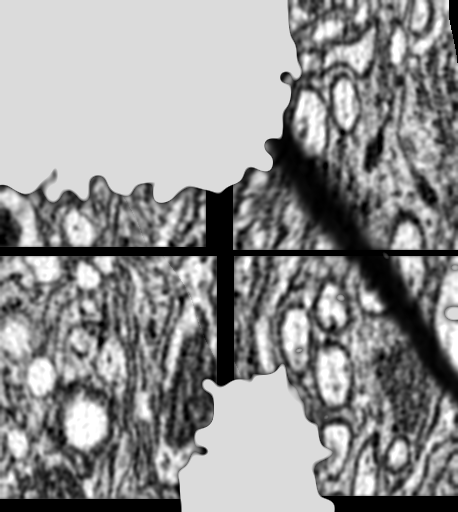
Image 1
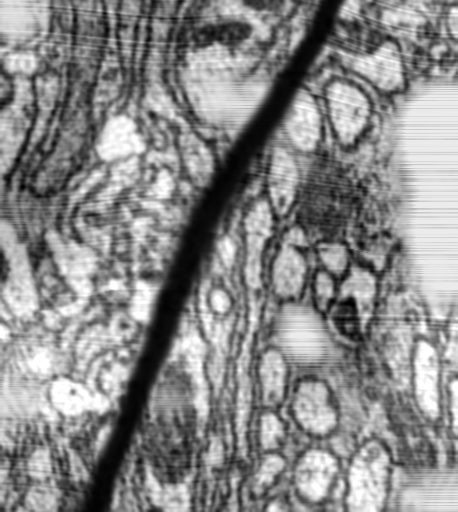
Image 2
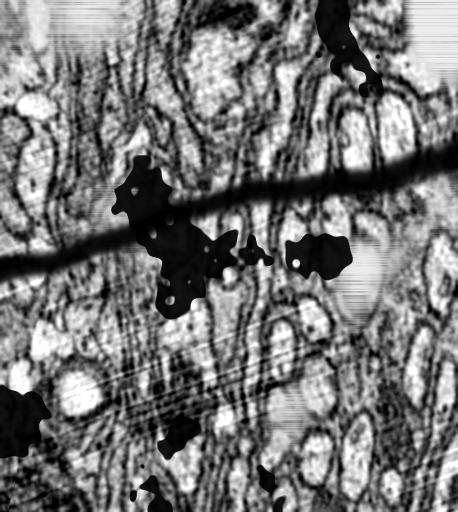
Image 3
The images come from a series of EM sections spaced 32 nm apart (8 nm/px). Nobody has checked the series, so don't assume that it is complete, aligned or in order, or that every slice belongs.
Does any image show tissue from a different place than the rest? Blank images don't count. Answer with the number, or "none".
none

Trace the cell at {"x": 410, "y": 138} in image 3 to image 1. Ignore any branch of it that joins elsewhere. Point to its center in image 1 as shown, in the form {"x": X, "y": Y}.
{"x": 346, "y": 109}

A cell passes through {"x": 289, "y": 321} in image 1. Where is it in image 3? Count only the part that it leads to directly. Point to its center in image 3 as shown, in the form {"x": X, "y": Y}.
{"x": 282, "y": 343}

